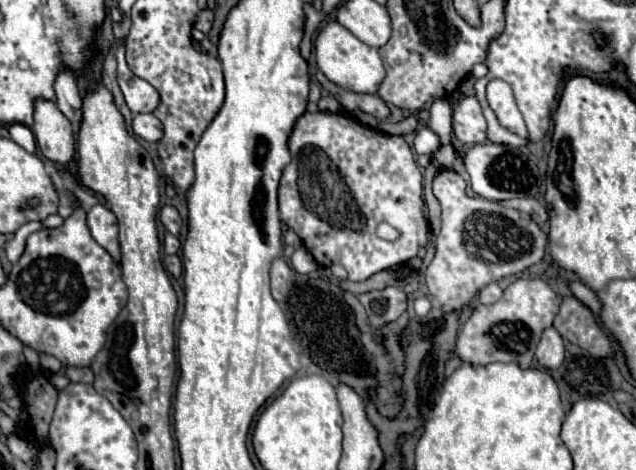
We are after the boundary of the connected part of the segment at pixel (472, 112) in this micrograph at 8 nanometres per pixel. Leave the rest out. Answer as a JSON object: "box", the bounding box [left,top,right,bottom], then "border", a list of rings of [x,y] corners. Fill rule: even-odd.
{"box":[453,97,487,145],"border":[[[463,97],[461,103],[453,109],[453,131],[457,141],[463,145],[483,143],[487,139],[485,117],[475,97]]]}

